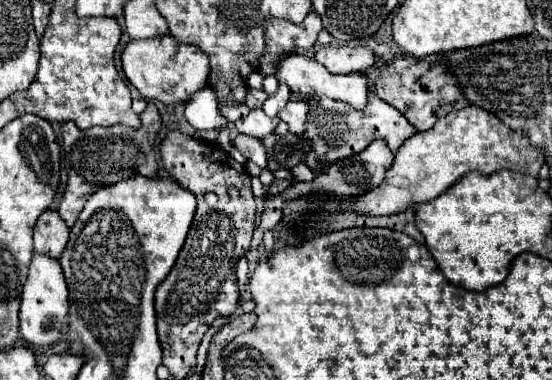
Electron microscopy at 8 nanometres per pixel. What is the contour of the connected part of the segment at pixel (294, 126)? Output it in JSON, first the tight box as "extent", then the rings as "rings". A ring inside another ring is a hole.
{"extent":[279,100,309,134],"rings":[[[289,100],[287,106],[279,112],[279,118],[289,124],[291,132],[303,134],[309,118],[309,104],[305,100]]]}

